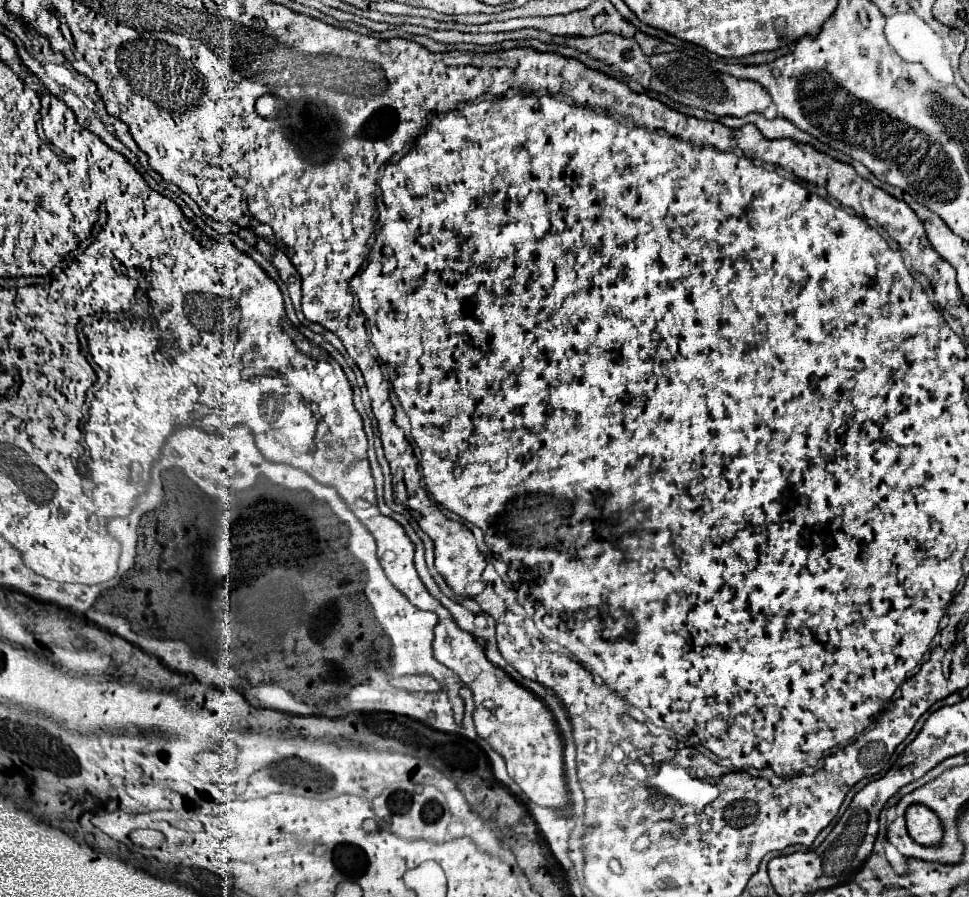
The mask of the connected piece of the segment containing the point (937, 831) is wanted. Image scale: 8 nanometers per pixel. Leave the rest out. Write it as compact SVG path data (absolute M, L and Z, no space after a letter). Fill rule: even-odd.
M912 806L906 812L908 834L922 846L936 846L942 840L942 822L938 820L936 812L926 806Z

